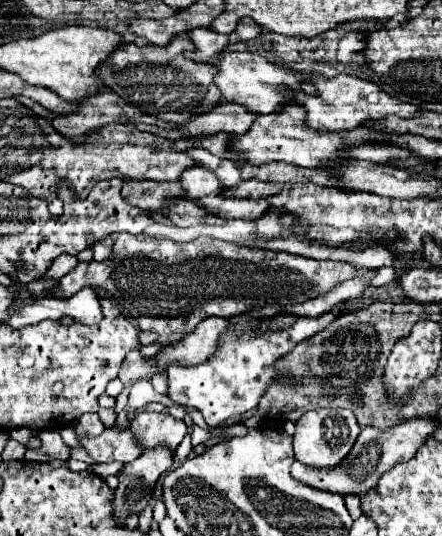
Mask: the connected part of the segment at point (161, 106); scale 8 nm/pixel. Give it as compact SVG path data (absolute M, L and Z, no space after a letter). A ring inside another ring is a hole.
M180 36L166 48L142 46L142 52L138 52L140 56L136 64L136 44L124 44L114 52L114 56L110 56L102 64L102 68L96 74L106 82L106 86L112 92L122 96L126 104L144 108L148 114L160 116L166 112L190 112L190 114L210 112L214 106L218 106L224 100L218 86L212 84L216 68L210 68L212 64L198 64L184 58L182 56L184 50L194 50L194 44L186 36ZM180 66L182 66L182 74L180 74ZM174 68L176 68L176 74L174 74Z

